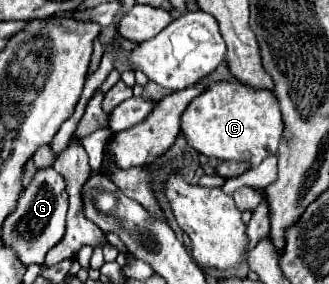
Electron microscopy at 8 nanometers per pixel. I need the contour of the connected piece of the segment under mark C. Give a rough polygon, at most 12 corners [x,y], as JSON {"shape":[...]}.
{"shape":[[214,81],[182,113],[192,149],[254,167],[282,141],[278,99]]}

